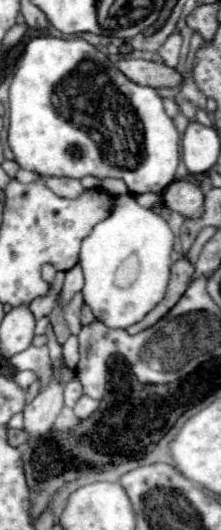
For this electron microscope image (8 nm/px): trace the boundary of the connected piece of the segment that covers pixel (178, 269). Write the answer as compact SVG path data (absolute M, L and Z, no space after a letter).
M181 258L179 262L175 262L173 268L171 268L171 282L169 282L169 288L167 288L165 298L141 322L129 326L127 332L129 334L137 334L137 332L153 326L159 318L163 318L179 302L179 298L183 296L183 292L187 290L189 282L193 280L191 276L193 276L193 264L187 262L187 258Z

